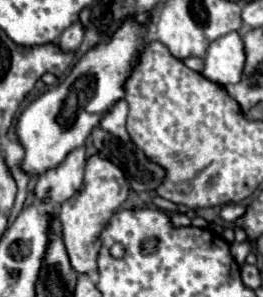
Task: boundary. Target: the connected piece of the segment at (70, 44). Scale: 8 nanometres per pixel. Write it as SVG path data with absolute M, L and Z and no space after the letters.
M77 20L77 22L73 22L73 24L61 34L61 38L57 40L57 44L59 44L63 50L77 50L79 44L81 44L81 40L83 40L83 32L85 32L85 28L83 28L83 24Z

